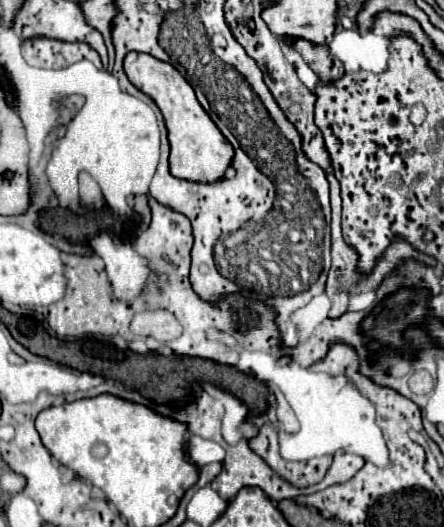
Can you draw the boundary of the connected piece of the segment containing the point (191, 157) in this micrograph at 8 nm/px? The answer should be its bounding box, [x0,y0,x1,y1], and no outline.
[125,52,233,182]

